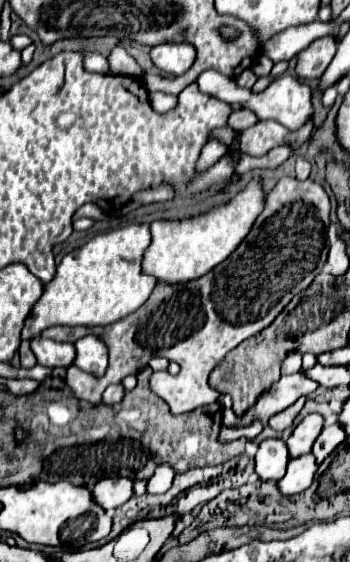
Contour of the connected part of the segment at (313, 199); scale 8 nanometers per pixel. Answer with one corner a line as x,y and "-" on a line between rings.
281,178
269,192
267,208
243,244
239,244
239,250
203,278
187,284
159,282
141,308
109,326
53,326
43,330
43,338
57,342
75,342
85,334
95,334
109,348
109,368
103,376
96,378
74,365
67,369
65,382
74,396
100,404
107,386
121,382
129,374
137,374
151,358
161,356
177,362
181,368
173,381
160,381
151,389
169,404
173,414
187,414
205,402
207,405
217,402
221,394
207,384
211,370
229,350
265,330
291,298
307,290
323,270
329,252
329,210
329,196
321,184
311,178
305,182

